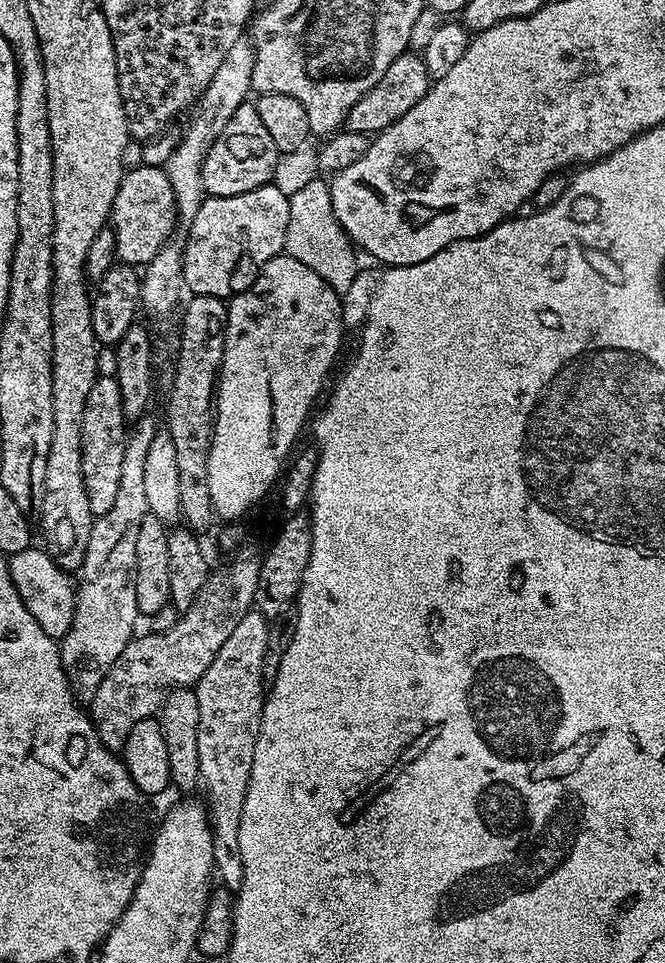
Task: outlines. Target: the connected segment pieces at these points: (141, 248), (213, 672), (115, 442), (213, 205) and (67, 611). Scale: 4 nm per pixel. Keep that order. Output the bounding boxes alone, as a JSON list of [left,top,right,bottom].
[[110,163,177,266],[194,610,268,893],[82,375,128,517],[183,183,290,298],[8,546,78,640]]

